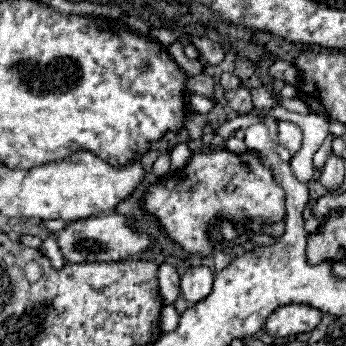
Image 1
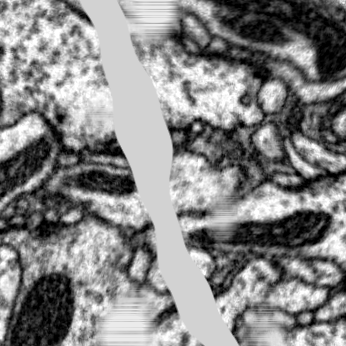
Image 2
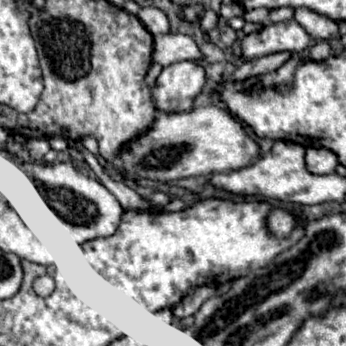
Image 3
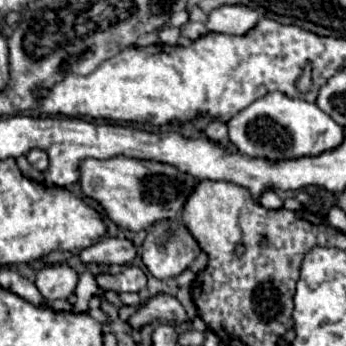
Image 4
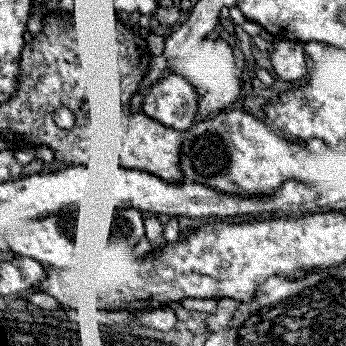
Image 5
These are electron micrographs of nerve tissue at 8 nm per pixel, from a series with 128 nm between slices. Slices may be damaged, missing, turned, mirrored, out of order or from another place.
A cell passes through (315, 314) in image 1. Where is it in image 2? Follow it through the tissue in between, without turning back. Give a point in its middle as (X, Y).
(292, 295)

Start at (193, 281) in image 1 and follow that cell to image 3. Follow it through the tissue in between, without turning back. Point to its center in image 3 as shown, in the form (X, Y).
(177, 87)

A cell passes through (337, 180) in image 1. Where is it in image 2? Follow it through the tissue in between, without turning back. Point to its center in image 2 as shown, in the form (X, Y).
(342, 122)

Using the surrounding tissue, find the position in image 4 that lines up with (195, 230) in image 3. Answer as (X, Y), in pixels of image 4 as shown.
(169, 105)

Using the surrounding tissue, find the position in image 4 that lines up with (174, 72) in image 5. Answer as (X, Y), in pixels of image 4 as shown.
(174, 274)

